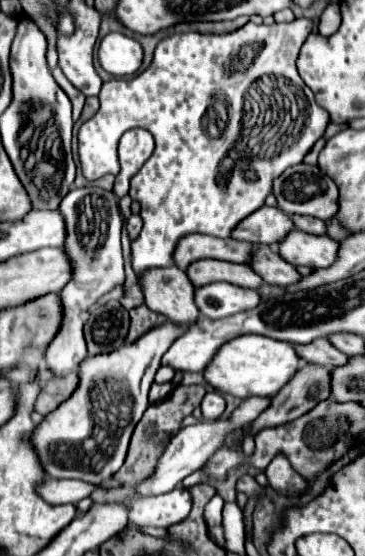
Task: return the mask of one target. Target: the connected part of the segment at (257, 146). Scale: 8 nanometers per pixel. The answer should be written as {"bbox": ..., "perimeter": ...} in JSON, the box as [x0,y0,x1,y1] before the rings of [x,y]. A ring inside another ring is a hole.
{"bbox":[77,18,329,274],"perimeter":[[[297,18],[293,22],[288,23],[262,23],[257,26],[253,22],[247,22],[243,28],[231,32],[231,34],[197,34],[197,32],[187,32],[187,34],[175,34],[175,36],[169,36],[165,40],[159,42],[159,46],[155,48],[155,58],[151,62],[151,66],[141,72],[139,76],[131,76],[131,78],[113,78],[109,82],[103,84],[101,88],[101,108],[97,110],[97,114],[93,118],[89,118],[81,128],[79,128],[79,134],[77,134],[77,140],[79,140],[79,162],[81,162],[81,168],[83,168],[83,176],[87,180],[97,180],[105,174],[119,174],[119,158],[117,158],[117,144],[119,144],[119,138],[123,136],[123,132],[131,130],[131,128],[145,128],[153,134],[155,138],[155,152],[153,156],[143,164],[143,168],[131,178],[129,196],[133,200],[137,200],[141,204],[141,218],[143,218],[143,230],[139,234],[137,240],[131,242],[131,262],[133,262],[133,270],[137,274],[141,274],[143,270],[147,268],[163,268],[163,266],[173,266],[173,250],[175,250],[175,244],[179,242],[181,236],[185,234],[193,234],[193,232],[201,232],[201,234],[211,234],[211,236],[217,236],[217,238],[229,238],[231,236],[231,230],[245,218],[249,216],[251,212],[255,212],[257,208],[261,208],[265,204],[265,198],[271,194],[271,184],[273,184],[273,178],[277,178],[283,170],[287,170],[289,166],[295,166],[295,164],[301,164],[305,154],[313,148],[313,144],[325,134],[325,128],[329,124],[329,114],[315,102],[315,96],[313,92],[307,88],[307,84],[299,78],[297,74],[297,66],[295,66],[295,60],[299,56],[299,50],[301,50],[301,44],[305,42],[305,38],[311,34],[311,20],[307,18]],[[233,62],[249,62],[245,68],[237,68],[233,70]],[[215,92],[223,92],[229,100],[229,130],[225,130],[223,136],[219,138],[211,138],[207,136],[207,132],[203,130],[201,126],[201,118],[203,114],[207,112],[207,108],[211,106],[211,96]]]}

